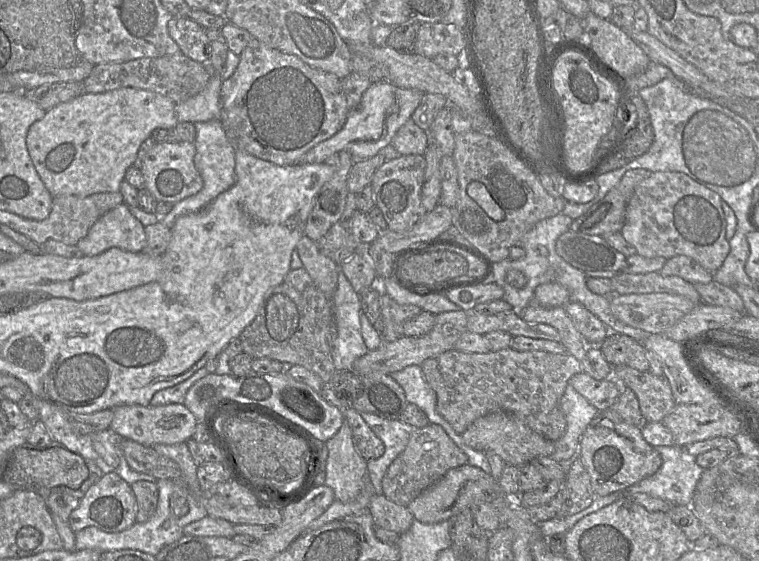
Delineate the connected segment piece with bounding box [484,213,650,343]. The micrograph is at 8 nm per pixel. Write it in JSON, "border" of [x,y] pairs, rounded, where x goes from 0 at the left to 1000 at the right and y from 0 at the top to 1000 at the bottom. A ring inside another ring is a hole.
{"border":[[[742,380],[710,394],[686,426],[693,455],[684,463],[668,460],[660,467],[650,469],[650,487],[638,506],[651,503],[661,512],[664,517],[661,533],[675,545],[675,554],[685,567],[686,556],[702,533],[708,510],[718,504],[738,506],[748,517],[752,537],[767,542],[781,561],[785,561],[801,581],[804,592],[826,597],[843,611],[848,610],[856,594],[827,581],[812,569],[804,554],[804,529],[779,520],[772,508],[772,487],[755,476],[734,453],[731,444],[733,430],[738,419],[752,408],[754,396],[755,390]],[[676,480],[686,483],[694,494],[694,506],[686,515],[672,510],[665,499],[667,487]]]}

